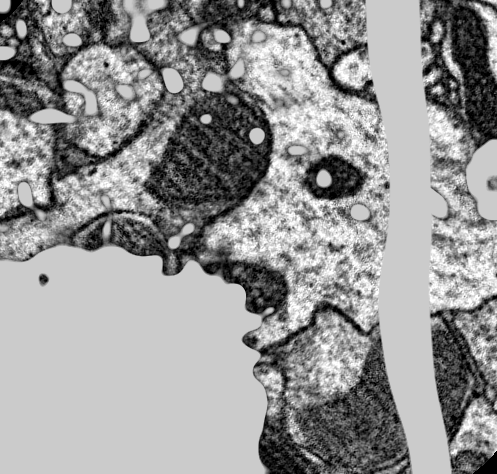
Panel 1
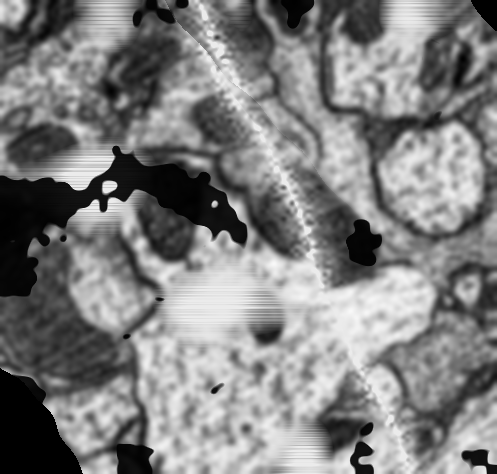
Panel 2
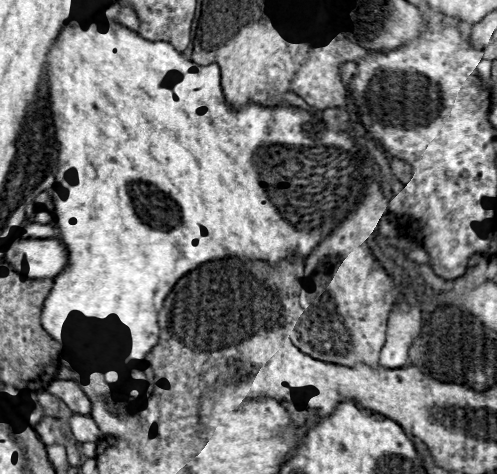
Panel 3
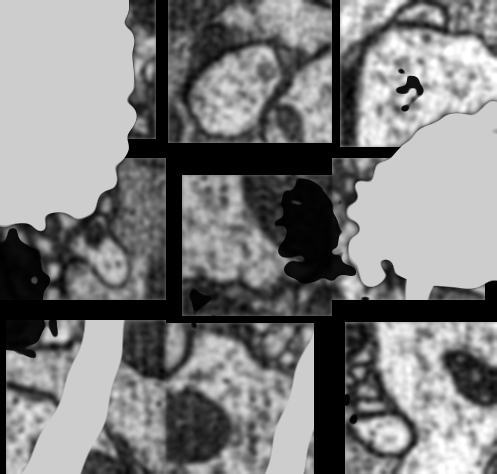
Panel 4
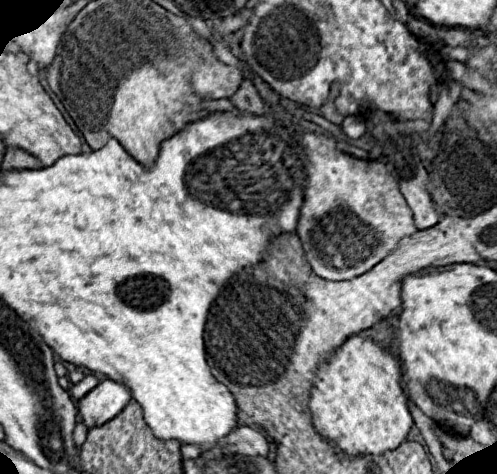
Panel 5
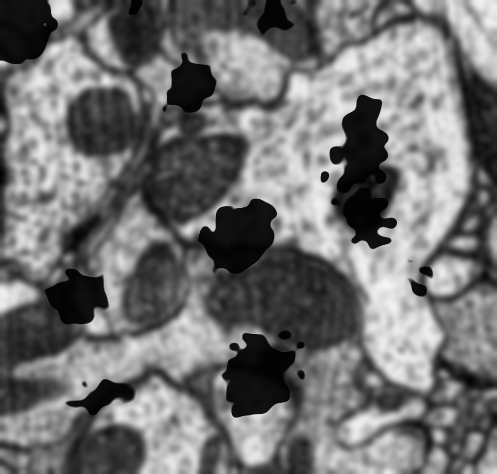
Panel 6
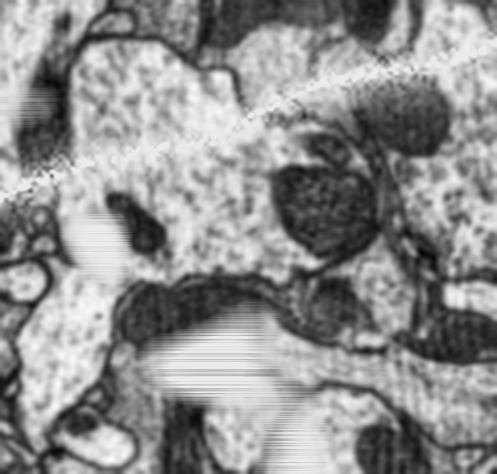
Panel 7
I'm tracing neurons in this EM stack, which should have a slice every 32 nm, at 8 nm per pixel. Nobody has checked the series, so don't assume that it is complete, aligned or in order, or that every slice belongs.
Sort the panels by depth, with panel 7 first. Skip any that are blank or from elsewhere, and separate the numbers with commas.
7, 4, 6, 3, 1, 5, 2

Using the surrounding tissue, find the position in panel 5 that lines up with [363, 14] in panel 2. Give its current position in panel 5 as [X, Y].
[494, 302]

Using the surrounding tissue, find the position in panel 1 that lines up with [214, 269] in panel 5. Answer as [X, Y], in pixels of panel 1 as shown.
[262, 207]

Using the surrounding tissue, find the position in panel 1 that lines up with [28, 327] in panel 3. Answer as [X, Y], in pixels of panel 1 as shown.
[311, 16]

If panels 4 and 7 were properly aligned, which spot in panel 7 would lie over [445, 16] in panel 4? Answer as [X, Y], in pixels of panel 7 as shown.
[136, 21]

